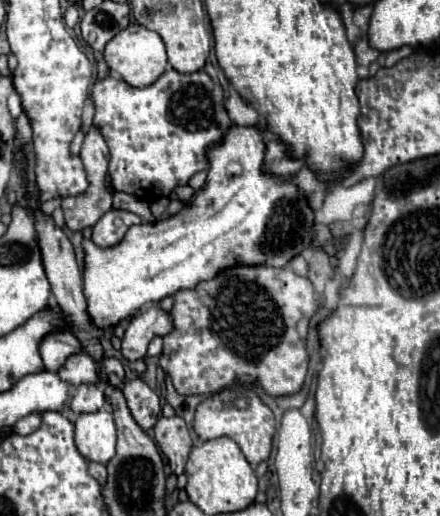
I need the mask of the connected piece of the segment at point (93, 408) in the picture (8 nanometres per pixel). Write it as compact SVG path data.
M80 384L74 390L70 410L76 414L88 414L88 412L98 412L104 408L104 394L98 386L94 384Z

